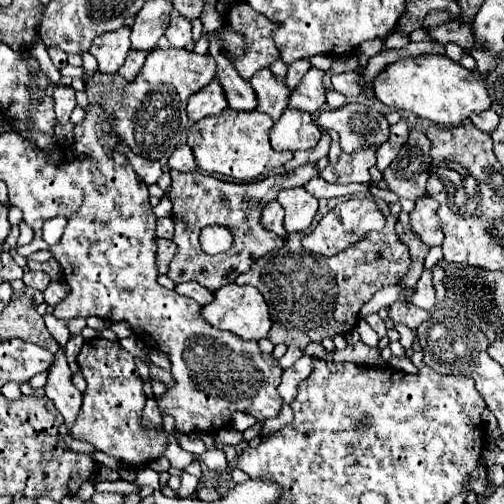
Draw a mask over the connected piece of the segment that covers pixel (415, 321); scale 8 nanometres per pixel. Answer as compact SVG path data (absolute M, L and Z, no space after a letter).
M398 299L396 303L392 303L388 315L394 323L404 323L410 329L418 329L418 325L430 317L430 313L426 309L420 309L404 299Z

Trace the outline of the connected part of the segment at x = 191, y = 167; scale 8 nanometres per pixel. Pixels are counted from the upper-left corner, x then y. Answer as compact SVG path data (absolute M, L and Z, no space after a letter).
M180 145L168 159L168 165L172 169L178 169L178 171L196 171L196 161L194 161L194 155L192 155L192 149L188 145Z

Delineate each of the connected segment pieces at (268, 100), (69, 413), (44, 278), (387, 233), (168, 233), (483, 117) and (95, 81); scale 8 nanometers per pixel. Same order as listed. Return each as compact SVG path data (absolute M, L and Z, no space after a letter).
M270 67L268 69L260 69L260 73L256 73L250 79L250 85L254 87L256 95L258 95L258 111L268 113L274 121L280 119L282 111L288 107L288 97L290 91L284 83L276 81L276 77L272 77Z
M58 351L52 361L52 369L46 371L48 379L44 385L44 395L54 403L54 407L62 413L66 427L72 427L80 405L82 405L82 395L80 391L72 385L72 375L66 363L66 355Z
M28 271L28 273L24 273L22 281L24 281L28 287L32 287L32 289L46 291L46 287L48 287L48 283L50 283L50 277L48 277L46 273L42 273L42 271Z
M320 199L320 209L310 229L288 235L284 239L284 247L260 257L260 261L256 261L248 273L236 279L238 285L254 285L268 301L268 313L272 317L272 329L268 333L268 339L274 345L284 343L304 349L310 341L322 341L338 333L350 333L358 321L360 307L378 289L386 285L396 285L400 277L408 271L408 247L398 241L394 231L398 217L390 213L388 203L382 199L378 199L378 205L386 217L386 225L382 231L372 233L356 245L350 245L340 255L320 257L306 253L300 243L302 237L310 233L324 217L324 213L328 213L336 203L338 199Z
M164 217L164 219L158 219L156 221L156 237L166 237L166 239L172 239L174 235L174 223L170 217Z
M486 109L484 113L472 113L472 117L470 117L470 121L472 121L478 129L482 129L482 131L486 131L486 133L490 133L490 129L496 127L498 119L500 119L500 117L498 117L492 109Z
M156 47L148 53L142 73L132 83L126 83L124 77L120 77L118 73L114 75L96 73L86 83L86 95L92 105L102 105L104 109L108 109L108 113L116 117L116 121L112 123L112 129L116 129L120 139L136 155L142 155L148 159L166 159L180 145L180 139L188 127L188 115L186 115L188 97L200 91L202 87L206 87L214 77L216 77L216 61L212 59L212 55L196 55L194 51L176 49L176 47L166 47L166 49Z

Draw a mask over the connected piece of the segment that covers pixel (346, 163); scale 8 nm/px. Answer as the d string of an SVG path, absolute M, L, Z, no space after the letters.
M372 147L360 149L356 153L342 153L336 163L328 163L328 167L320 173L324 181L348 185L348 183L370 183L370 167L376 163L376 151Z

